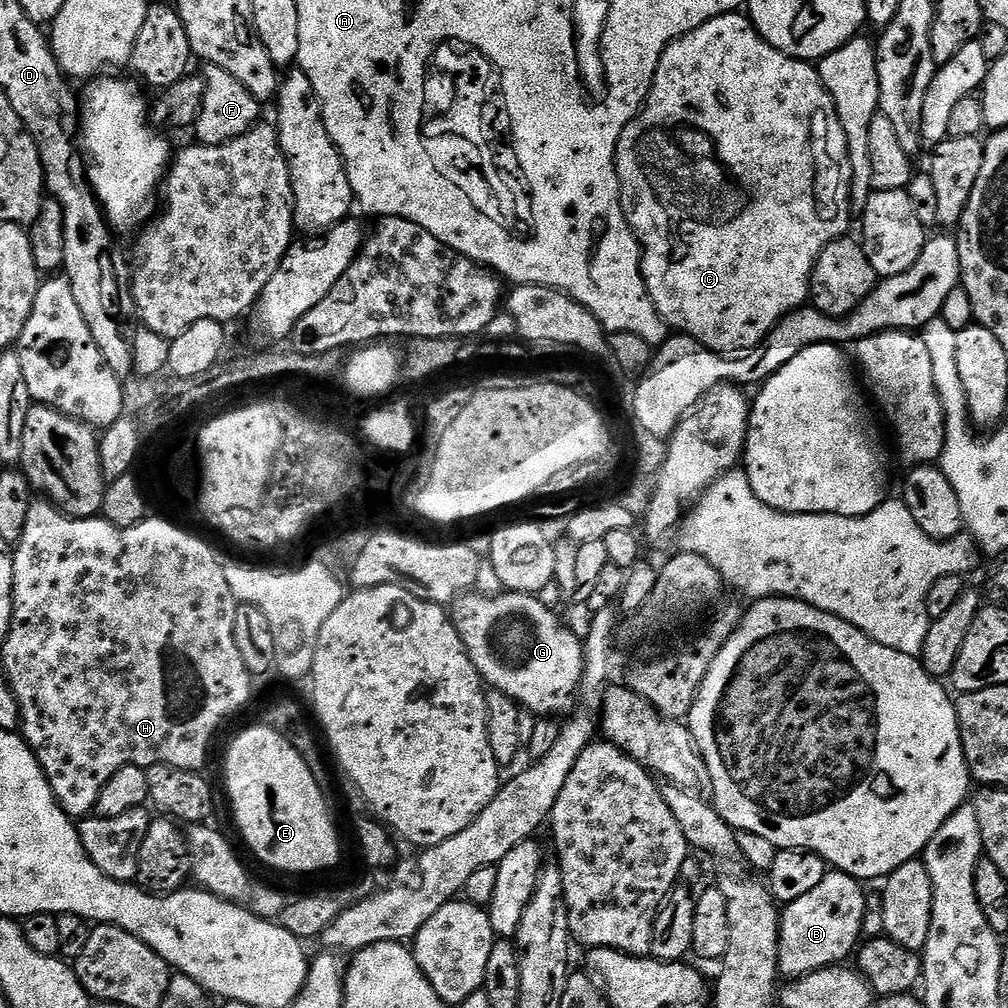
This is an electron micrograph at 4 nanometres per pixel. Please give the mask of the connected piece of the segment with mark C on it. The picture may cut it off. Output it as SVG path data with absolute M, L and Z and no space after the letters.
M740 10L710 18L710 22L698 26L698 30L690 30L666 46L644 107L628 123L626 130L622 130L622 138L618 138L616 173L620 179L622 210L640 242L644 285L648 287L658 314L668 323L669 329L692 336L710 351L721 354L743 354L755 348L781 318L809 303L816 260L830 242L847 233L844 231L854 213L848 139L819 71L809 61L782 54L782 50L772 46Z

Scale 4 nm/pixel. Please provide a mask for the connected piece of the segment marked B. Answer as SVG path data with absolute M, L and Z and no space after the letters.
M829 870L826 878L815 890L807 892L798 902L790 902L780 913L780 975L784 978L809 976L819 968L831 968L839 965L848 955L857 951L861 943L860 931L864 928L864 911L868 908L868 900L864 897L865 885L847 876L844 872Z

